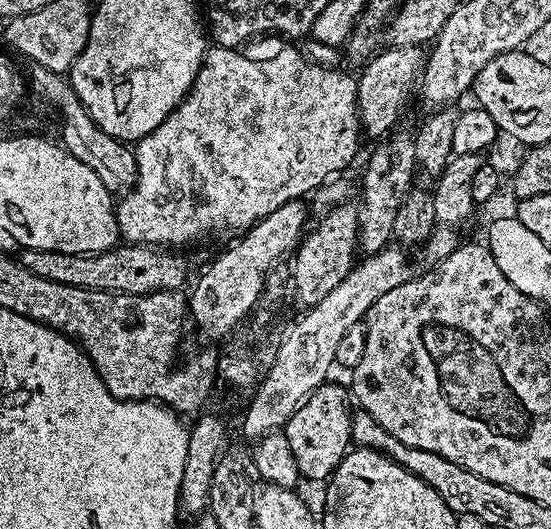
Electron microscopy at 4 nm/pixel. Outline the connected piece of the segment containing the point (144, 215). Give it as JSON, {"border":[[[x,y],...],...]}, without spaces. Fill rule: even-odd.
{"border":[[[283,41],[280,44],[280,47],[273,48],[268,55],[246,55],[246,50],[243,49],[208,46],[203,64],[199,66],[199,72],[187,96],[176,105],[175,111],[153,133],[149,133],[134,144],[136,183],[118,200],[115,208],[119,234],[128,244],[150,245],[158,249],[185,249],[183,247],[205,238],[206,235],[223,235],[226,231],[246,233],[281,205],[294,199],[302,200],[319,190],[332,177],[338,176],[340,174],[338,171],[345,170],[354,161],[355,154],[359,151],[359,135],[361,139],[361,124],[357,114],[359,85],[356,76],[346,75],[343,71],[334,71],[331,67],[322,67],[319,63],[310,63],[295,48],[298,46],[294,42]]]}

